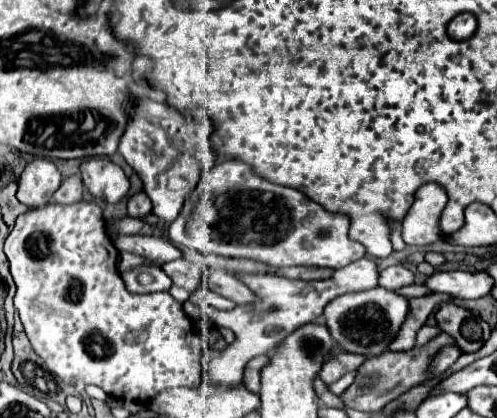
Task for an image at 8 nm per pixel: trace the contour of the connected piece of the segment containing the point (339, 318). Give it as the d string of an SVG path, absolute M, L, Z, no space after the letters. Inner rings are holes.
M378 286L378 288L366 290L366 292L342 294L324 308L324 320L326 320L326 326L332 334L332 338L346 352L364 354L366 358L382 354L390 346L390 342L396 338L398 330L402 328L406 314L408 314L408 298L404 298L396 292L378 294L378 290L382 290L382 288ZM370 296L378 296L378 298L368 300Z

